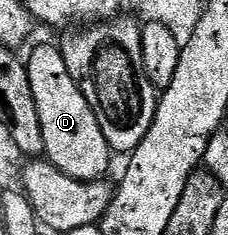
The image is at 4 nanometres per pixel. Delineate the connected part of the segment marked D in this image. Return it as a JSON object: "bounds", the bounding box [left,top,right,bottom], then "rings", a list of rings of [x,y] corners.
{"bounds":[27,46,111,182],"rings":[[[37,46],[27,54],[31,92],[35,96],[35,108],[39,108],[39,120],[43,124],[44,157],[67,176],[80,182],[96,182],[106,177],[111,151],[99,128],[99,120],[87,104],[87,96],[79,84],[67,72],[60,49],[53,46]]]}

